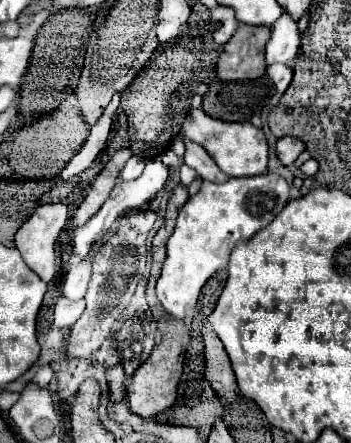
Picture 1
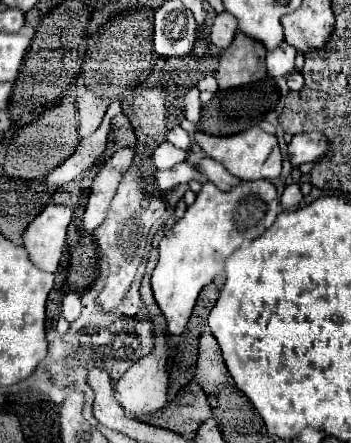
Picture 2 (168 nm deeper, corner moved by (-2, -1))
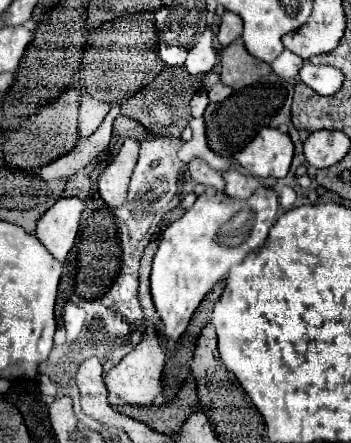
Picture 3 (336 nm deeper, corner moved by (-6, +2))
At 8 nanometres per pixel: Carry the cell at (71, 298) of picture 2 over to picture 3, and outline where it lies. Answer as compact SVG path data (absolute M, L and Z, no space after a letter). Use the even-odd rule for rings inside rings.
M66 304L64 308L64 328L66 328L66 342L74 342L76 336L80 334L82 326L86 322L84 310L80 310L76 304Z

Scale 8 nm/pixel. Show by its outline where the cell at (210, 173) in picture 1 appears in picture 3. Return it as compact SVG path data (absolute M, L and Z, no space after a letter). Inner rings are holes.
M228 170L222 174L226 180L226 194L238 200L246 200L248 196L252 196L252 192L256 192L258 188L264 186L264 182L260 178L242 174L238 170Z

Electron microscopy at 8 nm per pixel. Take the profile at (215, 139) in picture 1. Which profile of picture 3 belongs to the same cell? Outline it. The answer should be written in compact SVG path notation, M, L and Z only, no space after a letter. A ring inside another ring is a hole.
M262 128L256 138L238 154L238 164L256 178L284 178L294 158L294 144L278 128Z

